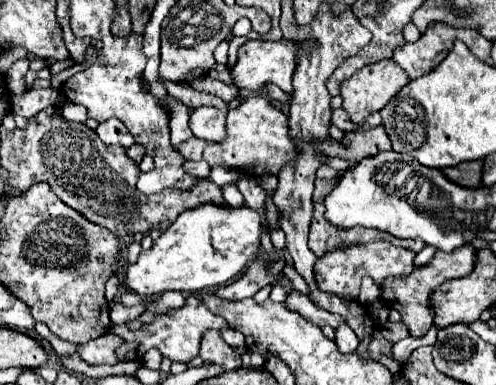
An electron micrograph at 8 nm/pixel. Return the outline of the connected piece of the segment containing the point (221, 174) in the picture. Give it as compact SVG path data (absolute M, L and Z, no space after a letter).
M212 168L210 172L210 178L216 186L224 186L224 184L230 184L230 182L236 182L240 178L240 170L228 170L228 168Z

